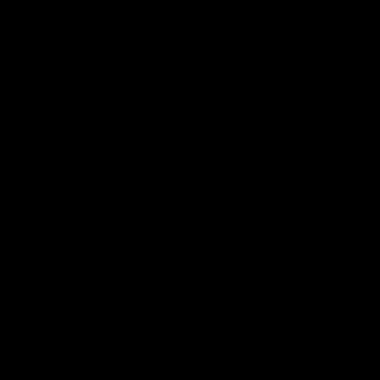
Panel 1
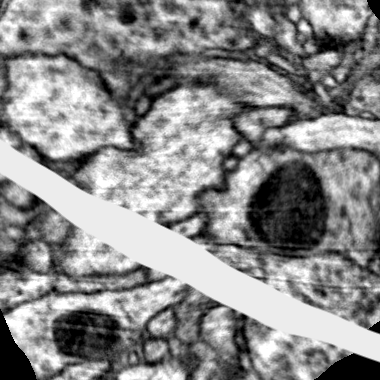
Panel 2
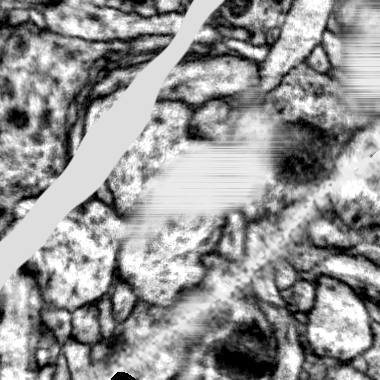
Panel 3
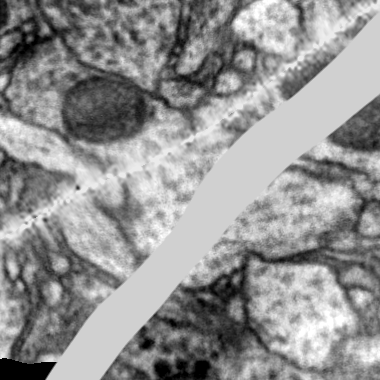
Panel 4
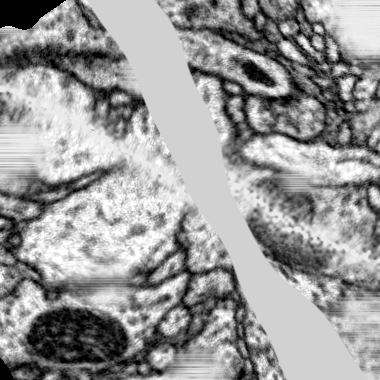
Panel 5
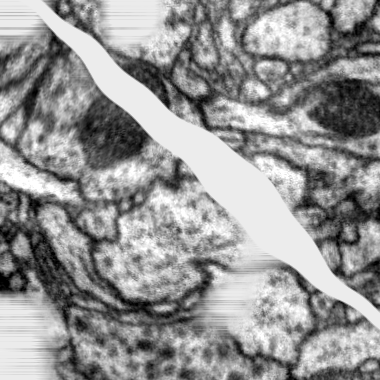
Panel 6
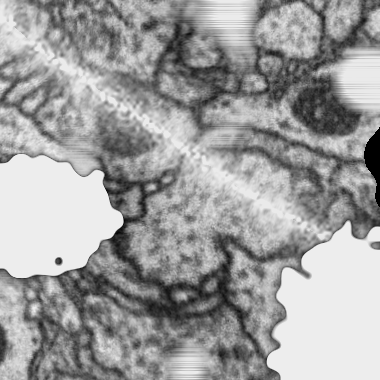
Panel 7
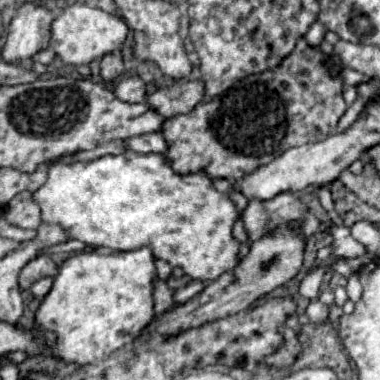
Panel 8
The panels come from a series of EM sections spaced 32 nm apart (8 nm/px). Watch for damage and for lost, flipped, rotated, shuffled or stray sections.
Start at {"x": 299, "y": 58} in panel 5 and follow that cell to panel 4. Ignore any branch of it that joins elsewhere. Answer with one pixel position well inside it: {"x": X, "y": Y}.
{"x": 60, "y": 264}

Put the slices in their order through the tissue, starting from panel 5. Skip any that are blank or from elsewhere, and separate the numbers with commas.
5, 8, 4, 2, 7, 6, 3

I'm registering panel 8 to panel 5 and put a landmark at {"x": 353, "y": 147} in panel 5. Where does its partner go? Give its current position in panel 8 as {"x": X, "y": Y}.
{"x": 326, "y": 177}

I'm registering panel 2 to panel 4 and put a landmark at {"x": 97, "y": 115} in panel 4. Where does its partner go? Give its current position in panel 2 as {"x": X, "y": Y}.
{"x": 289, "y": 200}

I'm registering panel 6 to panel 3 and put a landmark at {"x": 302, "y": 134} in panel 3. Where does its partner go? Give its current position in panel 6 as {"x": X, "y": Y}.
{"x": 99, "y": 130}

